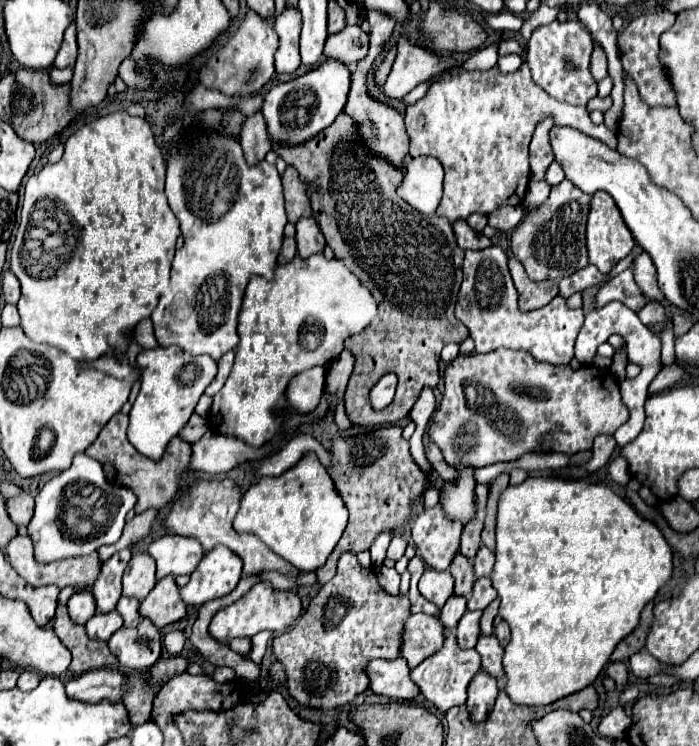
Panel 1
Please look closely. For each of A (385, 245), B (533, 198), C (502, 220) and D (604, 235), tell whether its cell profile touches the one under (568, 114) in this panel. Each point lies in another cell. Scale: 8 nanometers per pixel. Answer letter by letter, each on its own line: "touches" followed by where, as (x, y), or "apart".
A: touches (445, 217)
B: touches (526, 191)
C: touches (505, 205)
D: apart

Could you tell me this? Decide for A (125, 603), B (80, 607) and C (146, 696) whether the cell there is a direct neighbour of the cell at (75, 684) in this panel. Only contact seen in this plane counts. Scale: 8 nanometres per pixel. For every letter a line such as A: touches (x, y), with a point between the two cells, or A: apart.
A: apart
B: apart
C: touches (124, 682)

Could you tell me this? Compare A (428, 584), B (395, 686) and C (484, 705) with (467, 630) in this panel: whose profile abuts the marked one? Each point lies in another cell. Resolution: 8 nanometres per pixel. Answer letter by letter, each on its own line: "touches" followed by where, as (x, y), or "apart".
A: apart
B: apart
C: apart

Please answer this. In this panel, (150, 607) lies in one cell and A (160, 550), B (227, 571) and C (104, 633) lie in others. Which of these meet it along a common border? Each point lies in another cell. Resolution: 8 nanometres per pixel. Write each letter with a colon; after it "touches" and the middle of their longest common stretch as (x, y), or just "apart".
A: touches (165, 576)
B: touches (182, 599)
C: apart

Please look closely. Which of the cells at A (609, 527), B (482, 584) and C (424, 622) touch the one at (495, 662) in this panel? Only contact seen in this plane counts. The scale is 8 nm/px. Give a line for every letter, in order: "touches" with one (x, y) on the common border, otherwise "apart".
A: touches (502, 665)
B: apart
C: apart

